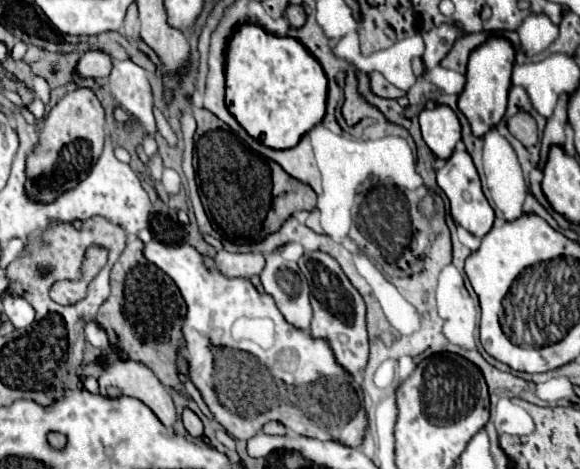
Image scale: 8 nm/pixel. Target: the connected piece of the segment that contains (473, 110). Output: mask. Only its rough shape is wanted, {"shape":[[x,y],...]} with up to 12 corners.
{"shape":[[491,37],[471,53],[459,109],[475,137],[503,119],[515,49]]}

